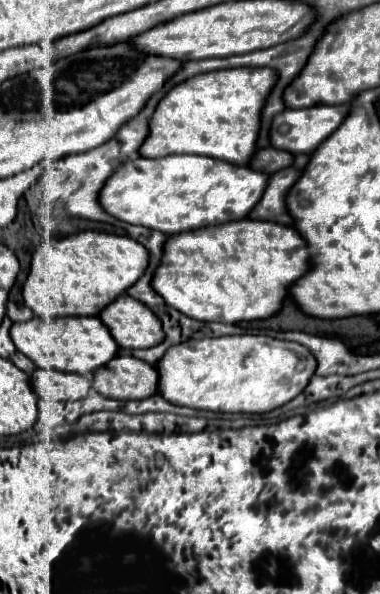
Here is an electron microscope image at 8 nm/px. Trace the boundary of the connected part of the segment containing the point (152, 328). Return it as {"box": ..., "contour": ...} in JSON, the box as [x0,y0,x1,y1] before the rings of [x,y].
{"box":[99,296,161,350],"contour":[[[119,296],[113,304],[105,306],[99,314],[101,322],[109,328],[113,340],[127,350],[133,348],[151,348],[161,342],[161,322],[159,318],[145,308],[139,300],[131,296]]]}

